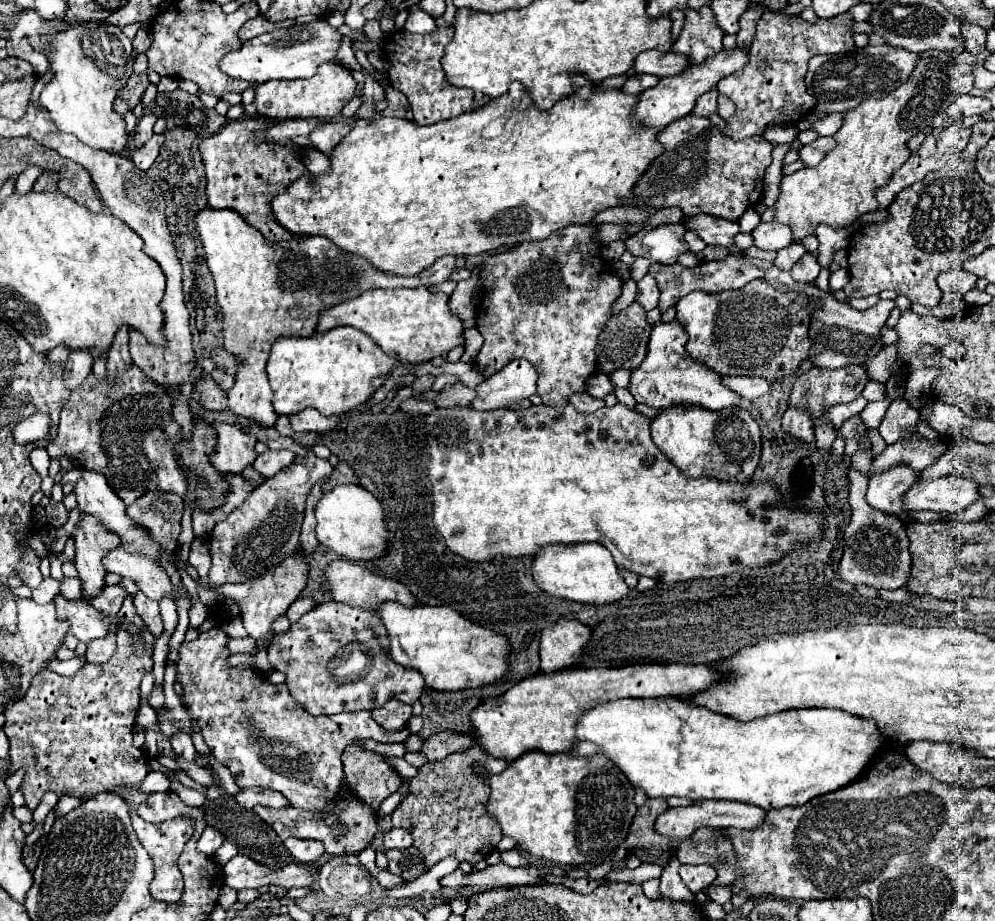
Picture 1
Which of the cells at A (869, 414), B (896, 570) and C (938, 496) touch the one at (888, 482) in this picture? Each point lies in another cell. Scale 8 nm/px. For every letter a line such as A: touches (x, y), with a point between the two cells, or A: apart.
A: apart
B: touches (873, 506)
C: touches (904, 493)

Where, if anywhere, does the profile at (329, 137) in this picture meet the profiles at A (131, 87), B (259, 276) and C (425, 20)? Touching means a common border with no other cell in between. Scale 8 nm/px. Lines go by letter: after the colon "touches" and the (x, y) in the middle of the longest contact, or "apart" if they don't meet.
A: apart
B: apart
C: apart

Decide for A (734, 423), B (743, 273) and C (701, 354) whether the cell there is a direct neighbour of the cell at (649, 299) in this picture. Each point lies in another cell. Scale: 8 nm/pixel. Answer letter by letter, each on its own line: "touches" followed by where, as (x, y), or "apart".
A: apart
B: touches (657, 286)
C: apart

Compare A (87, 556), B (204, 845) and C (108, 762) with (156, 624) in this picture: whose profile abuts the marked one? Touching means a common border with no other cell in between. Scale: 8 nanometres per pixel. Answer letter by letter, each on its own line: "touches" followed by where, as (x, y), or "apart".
A: apart
B: apart
C: touches (141, 618)

